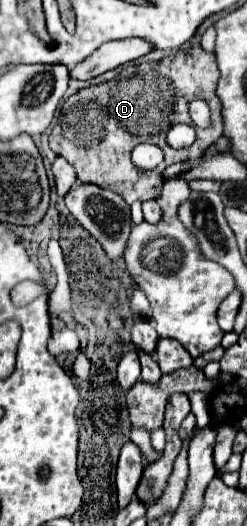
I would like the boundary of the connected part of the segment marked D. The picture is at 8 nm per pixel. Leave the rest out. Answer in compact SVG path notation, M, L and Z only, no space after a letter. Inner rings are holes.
M191 48L191 52L177 52L175 56L163 58L159 62L147 62L135 68L137 70L127 78L125 86L121 86L117 78L105 84L83 88L69 96L61 106L59 122L49 134L51 150L73 164L81 182L119 192L127 204L133 204L135 200L149 200L153 196L153 190L161 186L161 170L167 164L197 160L211 144L223 136L221 102L215 94L219 80L215 54L207 54L201 48ZM193 100L205 100L209 104L213 126L199 132L199 140L193 142L193 148L173 150L169 148L165 134L179 122L193 122L189 116L189 104ZM141 142L155 144L165 152L165 160L155 170L141 172L137 166L133 166L131 150Z

